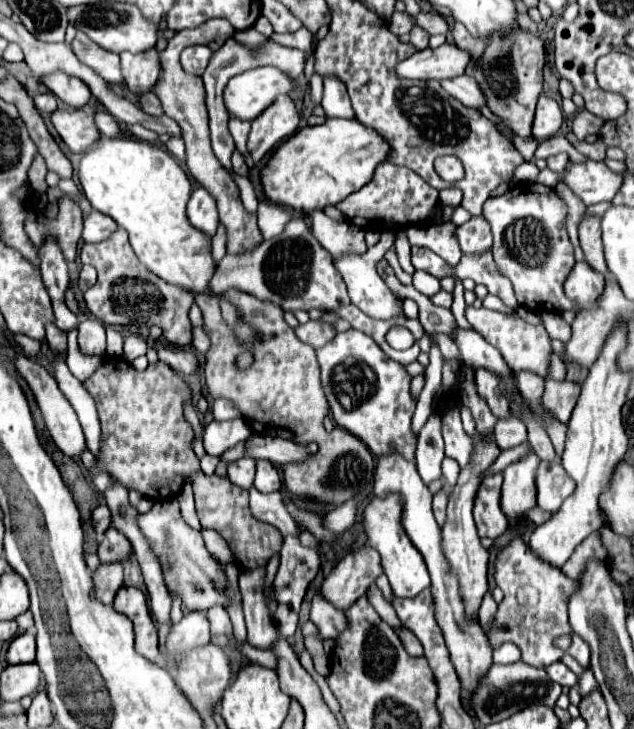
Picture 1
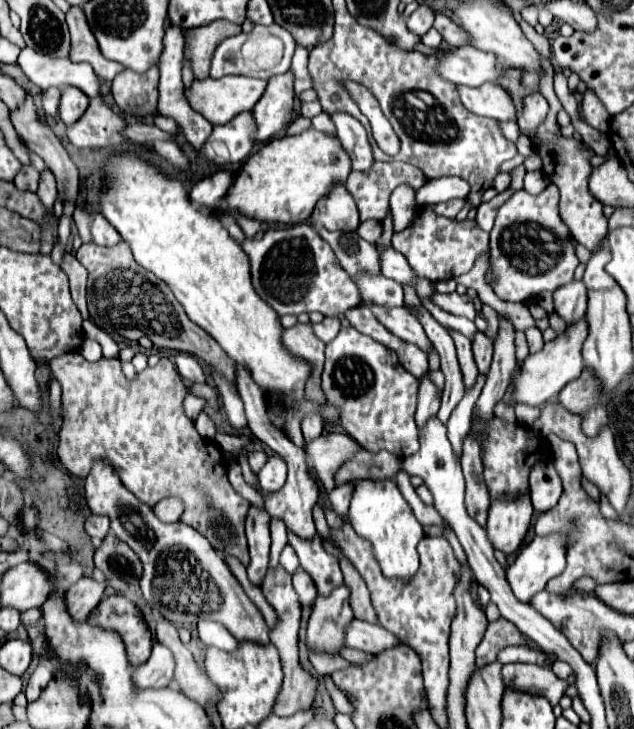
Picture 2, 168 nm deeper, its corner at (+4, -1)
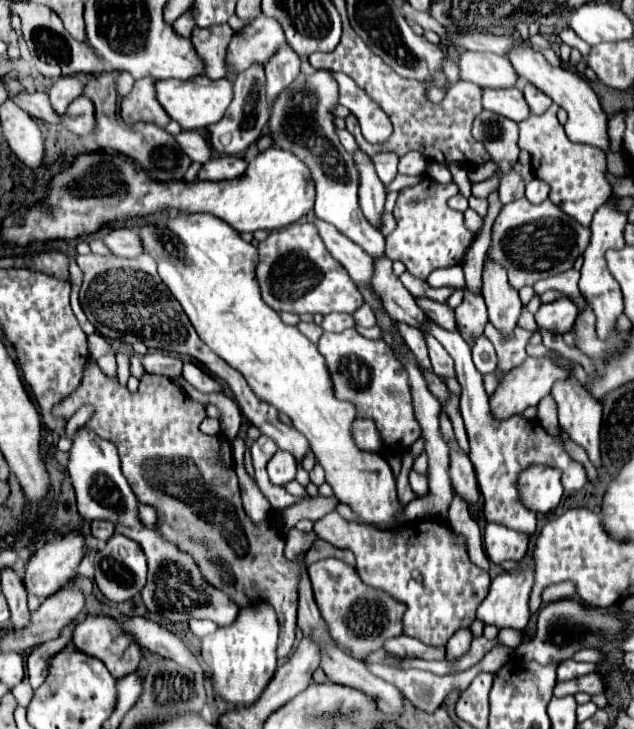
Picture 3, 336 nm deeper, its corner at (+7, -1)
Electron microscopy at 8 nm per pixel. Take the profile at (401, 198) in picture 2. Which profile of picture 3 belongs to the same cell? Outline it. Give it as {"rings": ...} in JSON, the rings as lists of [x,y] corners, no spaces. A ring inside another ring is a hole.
{"rings":[[[408,152],[400,158],[398,172],[408,176],[422,176],[426,172],[426,166],[428,166],[428,160],[420,152]]]}

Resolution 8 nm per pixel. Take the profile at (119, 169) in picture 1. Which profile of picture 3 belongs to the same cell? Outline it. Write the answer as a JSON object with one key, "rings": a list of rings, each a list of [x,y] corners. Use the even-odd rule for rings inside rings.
{"rings":[[[178,214],[176,218],[160,218],[156,220],[156,224],[142,226],[140,236],[144,242],[144,250],[158,264],[160,278],[184,308],[202,342],[220,358],[224,358],[232,368],[236,368],[260,400],[286,414],[292,420],[292,426],[308,438],[316,460],[326,470],[326,482],[332,486],[336,498],[352,506],[352,510],[362,520],[376,524],[382,530],[404,522],[404,510],[400,508],[396,496],[396,478],[388,462],[380,454],[360,450],[354,444],[352,424],[358,418],[358,410],[352,402],[340,402],[334,396],[332,378],[324,356],[318,352],[316,344],[312,344],[296,326],[284,324],[280,316],[260,298],[254,274],[258,264],[256,246],[244,242],[234,228],[230,228],[224,220],[212,214]]]}

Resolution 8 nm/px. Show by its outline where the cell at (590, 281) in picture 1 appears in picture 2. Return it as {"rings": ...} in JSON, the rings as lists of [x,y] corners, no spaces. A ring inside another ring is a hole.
{"rings":[[[571,280],[553,294],[555,310],[567,324],[581,320],[587,312],[587,286],[583,280]]]}

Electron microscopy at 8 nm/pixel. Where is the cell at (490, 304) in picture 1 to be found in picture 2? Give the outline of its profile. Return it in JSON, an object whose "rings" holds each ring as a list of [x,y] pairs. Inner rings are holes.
{"rings":[[[527,328],[525,330],[525,336],[527,336],[527,342],[529,342],[529,350],[531,352],[537,352],[543,348],[543,338],[541,338],[541,332],[537,328]]]}

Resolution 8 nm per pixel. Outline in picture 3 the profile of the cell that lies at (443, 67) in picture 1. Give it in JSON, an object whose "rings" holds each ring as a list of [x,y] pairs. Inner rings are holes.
{"rings":[[[462,52],[458,66],[462,80],[482,88],[512,88],[518,82],[518,74],[510,60],[498,54]]]}

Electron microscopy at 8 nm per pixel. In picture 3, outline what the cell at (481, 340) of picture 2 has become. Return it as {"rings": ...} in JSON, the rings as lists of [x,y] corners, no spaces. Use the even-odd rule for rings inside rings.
{"rings":[[[466,286],[462,290],[464,290],[464,300],[454,312],[456,312],[460,334],[464,336],[464,340],[470,340],[470,338],[478,338],[484,332],[488,314],[486,314],[486,304],[482,294],[472,292]]]}

